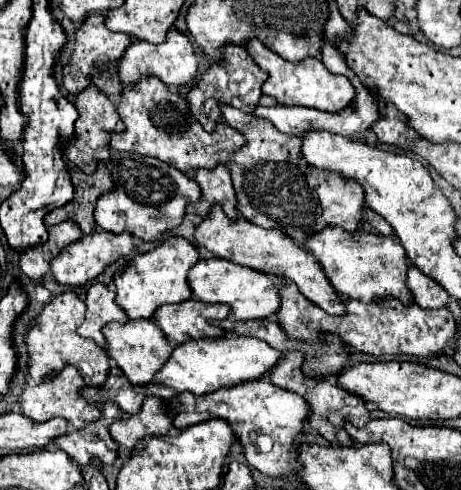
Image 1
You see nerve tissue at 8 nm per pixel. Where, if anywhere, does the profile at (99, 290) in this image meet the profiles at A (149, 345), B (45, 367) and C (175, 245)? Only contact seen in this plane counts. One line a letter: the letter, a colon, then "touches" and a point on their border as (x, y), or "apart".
A: touches (109, 323)
B: touches (84, 336)
C: touches (118, 304)

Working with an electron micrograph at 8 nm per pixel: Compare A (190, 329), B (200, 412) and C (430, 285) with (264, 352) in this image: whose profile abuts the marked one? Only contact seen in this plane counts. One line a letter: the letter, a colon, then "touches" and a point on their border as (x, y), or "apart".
A: touches (200, 338)
B: touches (222, 388)
C: apart

